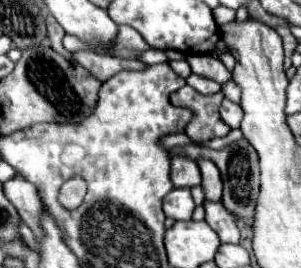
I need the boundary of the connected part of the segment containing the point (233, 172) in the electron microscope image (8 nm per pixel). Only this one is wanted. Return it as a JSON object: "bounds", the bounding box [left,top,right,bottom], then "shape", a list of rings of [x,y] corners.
{"bounds":[177,137,259,217],"shape":[[[243,137],[231,145],[227,145],[221,151],[211,151],[211,149],[203,149],[203,147],[179,147],[177,155],[185,155],[193,161],[199,159],[211,159],[223,177],[223,205],[237,217],[253,217],[255,213],[255,201],[259,195],[259,155],[255,153],[253,145]]]}

